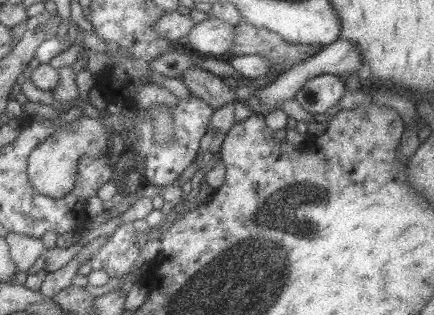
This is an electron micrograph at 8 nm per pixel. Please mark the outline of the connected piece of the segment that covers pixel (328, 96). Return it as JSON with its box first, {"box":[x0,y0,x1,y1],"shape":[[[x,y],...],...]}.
{"box":[293,74,348,114],"shape":[[[320,74],[305,81],[297,90],[293,98],[293,102],[300,104],[306,111],[323,114],[328,108],[335,106],[340,98],[345,94],[348,86],[342,77],[335,76],[334,74]]]}

